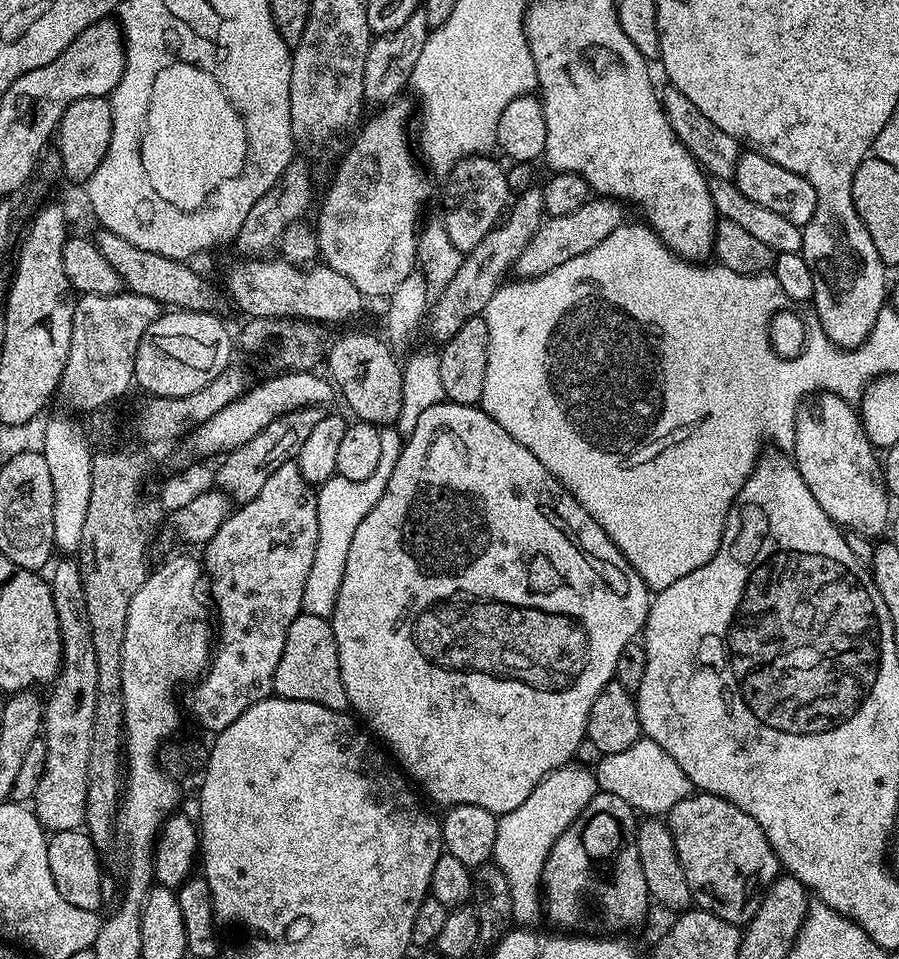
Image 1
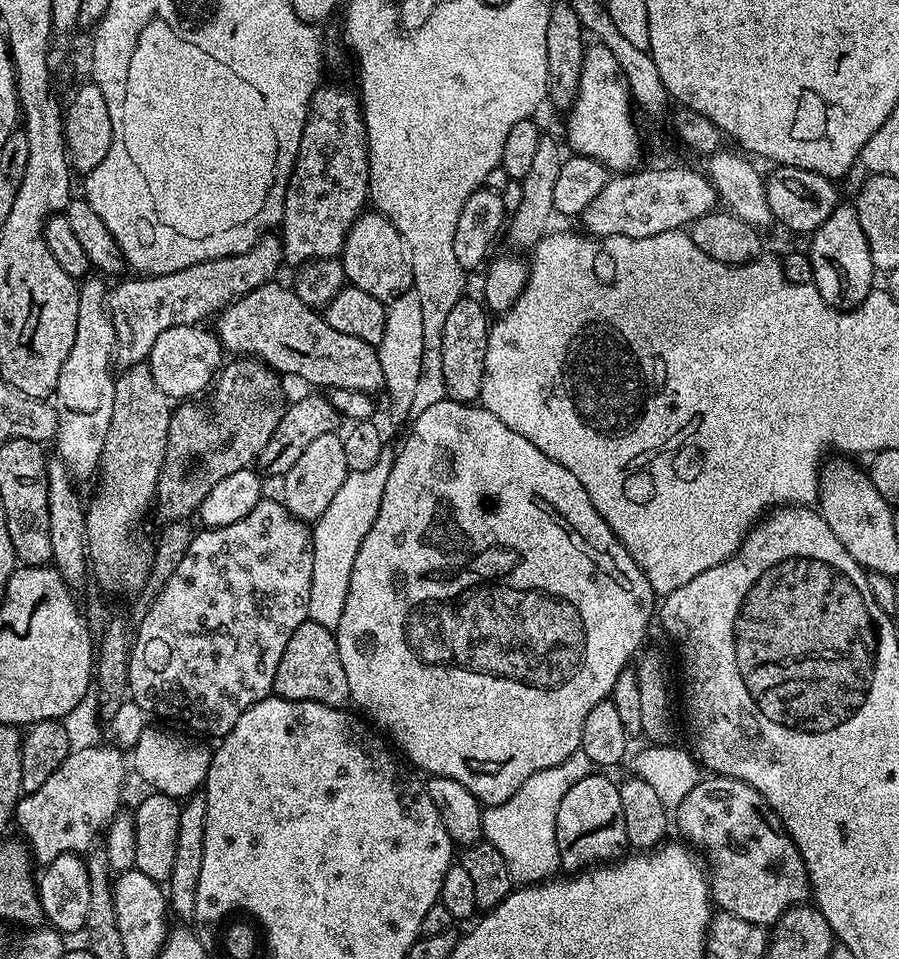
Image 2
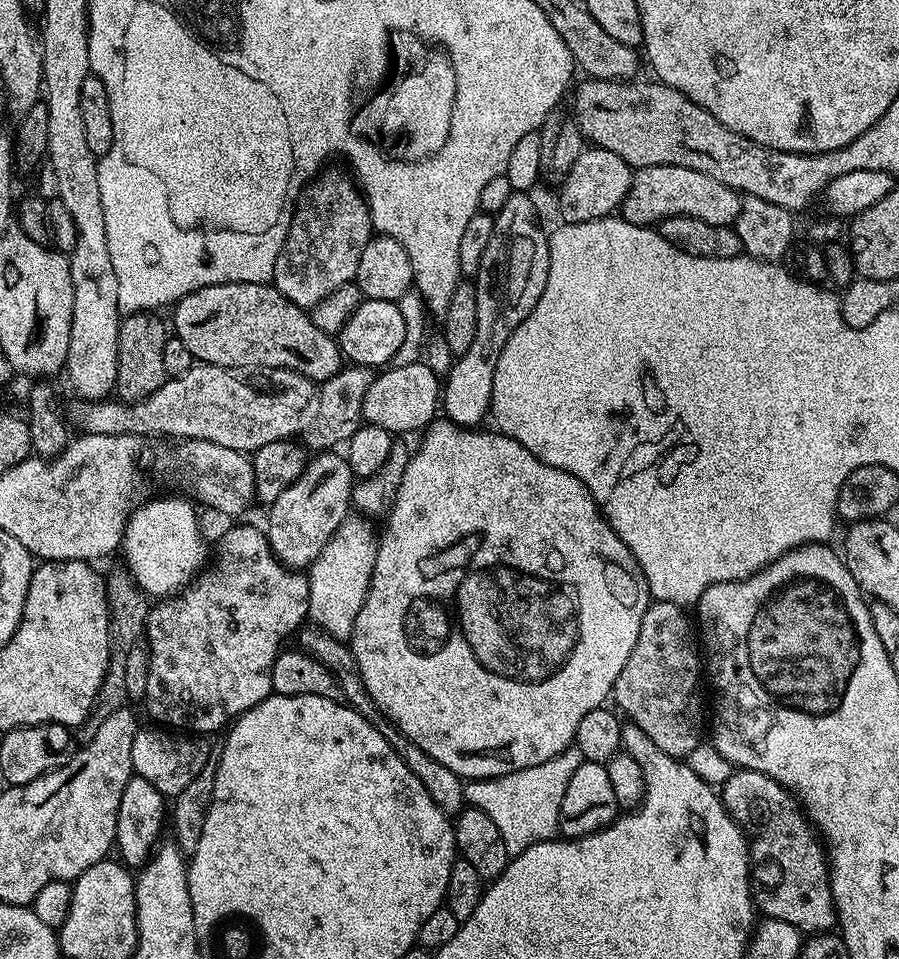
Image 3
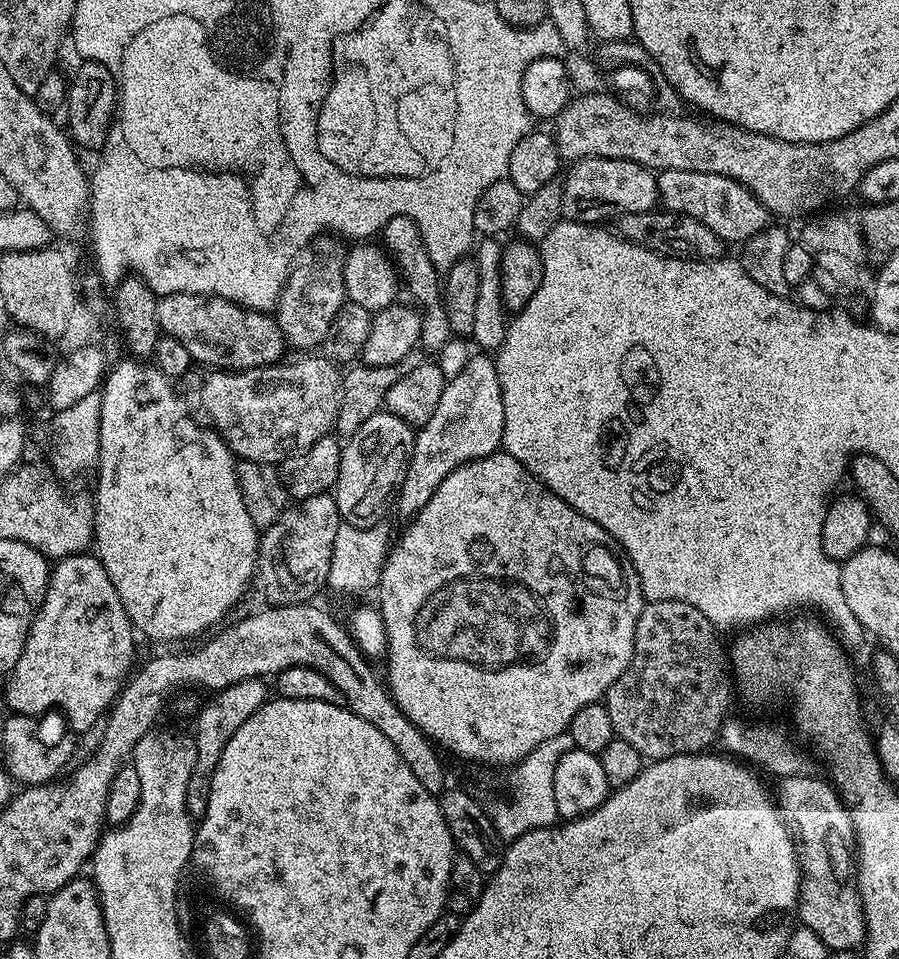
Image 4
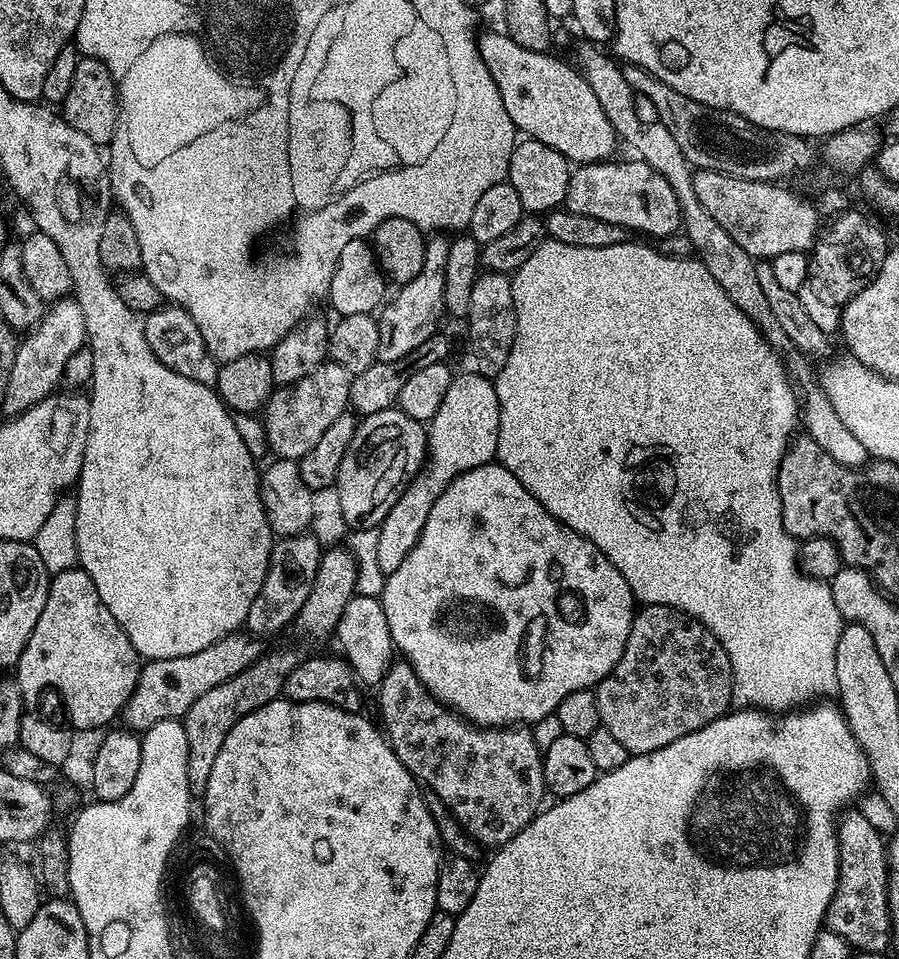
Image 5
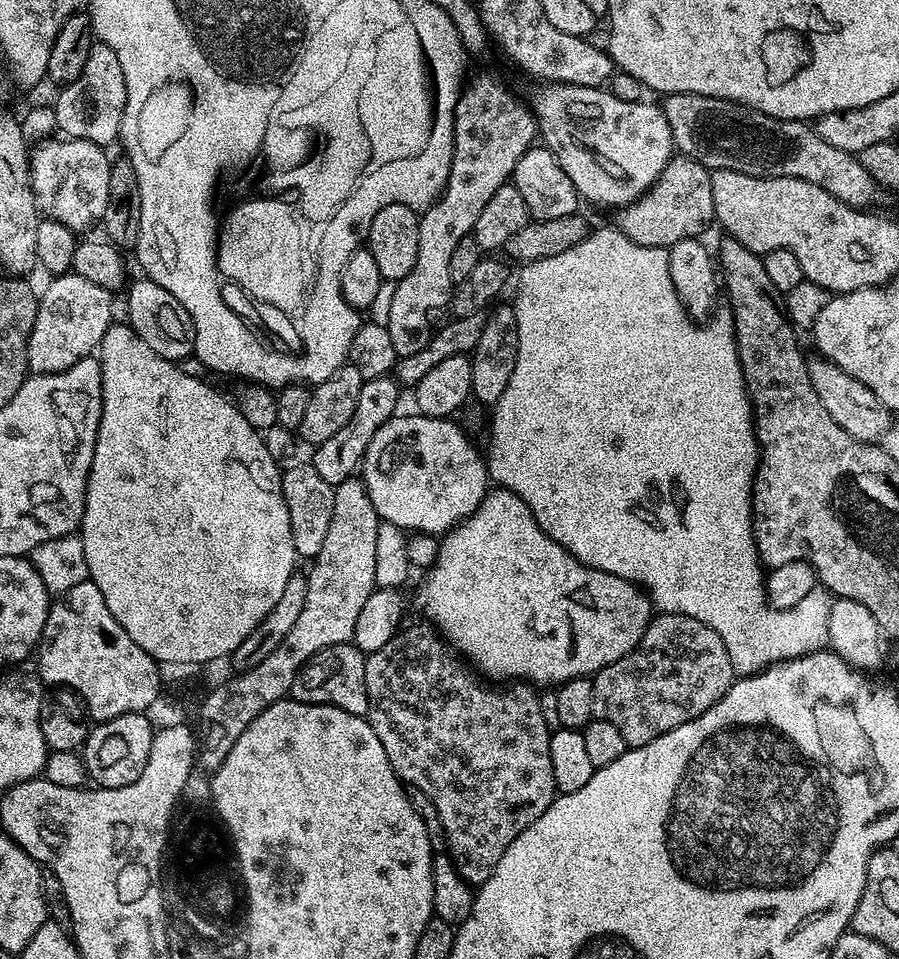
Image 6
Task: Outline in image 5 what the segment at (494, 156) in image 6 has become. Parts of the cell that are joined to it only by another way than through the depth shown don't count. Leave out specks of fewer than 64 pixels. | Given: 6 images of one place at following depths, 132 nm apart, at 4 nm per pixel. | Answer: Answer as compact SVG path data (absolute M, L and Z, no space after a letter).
M432 234L426 240L426 262L418 278L399 285L396 297L389 299L379 309L376 325L378 326L378 357L383 363L404 362L415 353L426 338L437 335L436 323L440 315L445 315L444 291L446 290L446 254L452 240L444 234Z

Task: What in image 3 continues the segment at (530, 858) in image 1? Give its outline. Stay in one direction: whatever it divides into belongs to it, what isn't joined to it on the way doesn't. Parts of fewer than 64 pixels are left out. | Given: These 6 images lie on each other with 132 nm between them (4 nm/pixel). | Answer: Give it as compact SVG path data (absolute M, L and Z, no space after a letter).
M573 746L550 758L550 761L527 767L526 770L495 776L490 780L467 781L464 798L471 807L482 810L482 814L486 814L494 826L498 826L498 834L502 834L502 842L508 848L509 857L517 856L523 848L553 839L559 833L566 786L584 761L582 750Z

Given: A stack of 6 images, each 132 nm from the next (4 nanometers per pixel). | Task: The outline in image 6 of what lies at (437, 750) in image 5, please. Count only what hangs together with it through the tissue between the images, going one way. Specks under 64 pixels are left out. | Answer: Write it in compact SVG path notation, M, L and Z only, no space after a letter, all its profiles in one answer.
M419 622L413 628L401 627L396 635L382 646L382 650L374 650L366 656L366 694L368 695L368 725L378 734L378 742L382 742L382 750L386 750L386 758L390 758L390 766L396 771L405 785L412 785L422 790L430 802L434 802L434 810L438 810L438 818L442 818L442 830L448 843L447 855L451 856L458 874L466 883L479 886L494 874L494 866L498 866L498 858L506 854L510 842L526 826L530 826L552 805L558 793L554 782L554 766L550 766L550 738L552 732L546 726L546 718L542 718L540 697L527 683L512 682L507 686L489 686L453 649L447 640L441 638L435 627L427 622Z

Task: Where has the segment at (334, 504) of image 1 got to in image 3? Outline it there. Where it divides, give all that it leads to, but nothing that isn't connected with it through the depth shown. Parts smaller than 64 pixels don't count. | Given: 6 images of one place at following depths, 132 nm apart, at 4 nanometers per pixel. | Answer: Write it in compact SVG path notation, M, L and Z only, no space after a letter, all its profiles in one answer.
M350 516L344 520L308 570L309 621L323 633L341 642L351 639L354 621L358 618L358 611L361 610L368 593L377 558L377 535L362 520L365 519L358 516Z

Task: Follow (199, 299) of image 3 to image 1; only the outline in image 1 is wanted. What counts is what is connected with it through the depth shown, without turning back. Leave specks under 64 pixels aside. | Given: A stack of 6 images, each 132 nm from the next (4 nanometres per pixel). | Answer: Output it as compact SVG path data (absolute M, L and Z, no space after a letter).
M352 332L341 340L333 339L326 352L327 375L344 395L348 408L357 421L377 426L395 425L402 410L402 364L392 357L393 349L379 336L368 332Z

